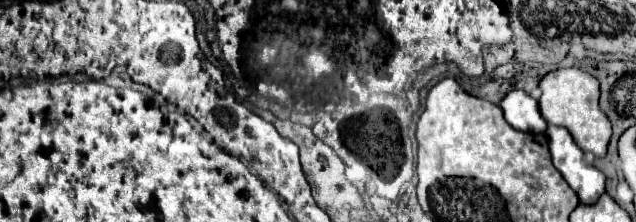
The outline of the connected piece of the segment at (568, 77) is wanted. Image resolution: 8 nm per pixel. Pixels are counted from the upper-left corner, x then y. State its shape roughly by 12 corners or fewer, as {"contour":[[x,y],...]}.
{"contour":[[580,68],[540,80],[540,112],[574,142],[606,156],[612,124],[600,82]]}

